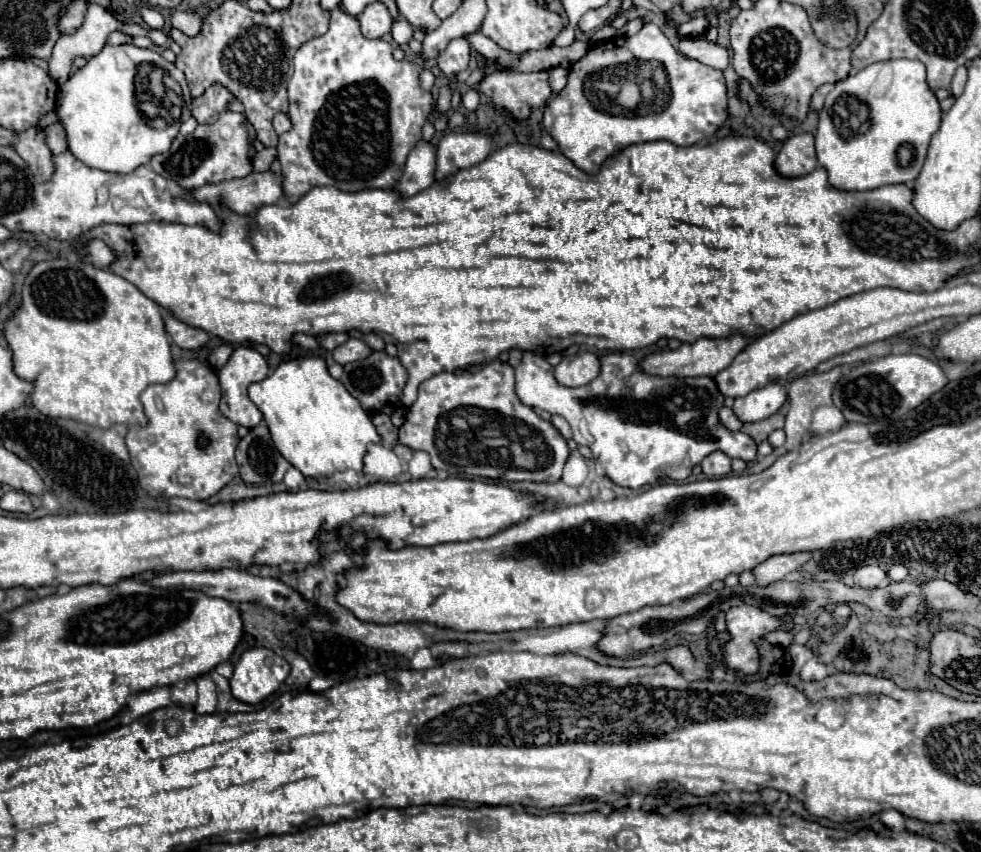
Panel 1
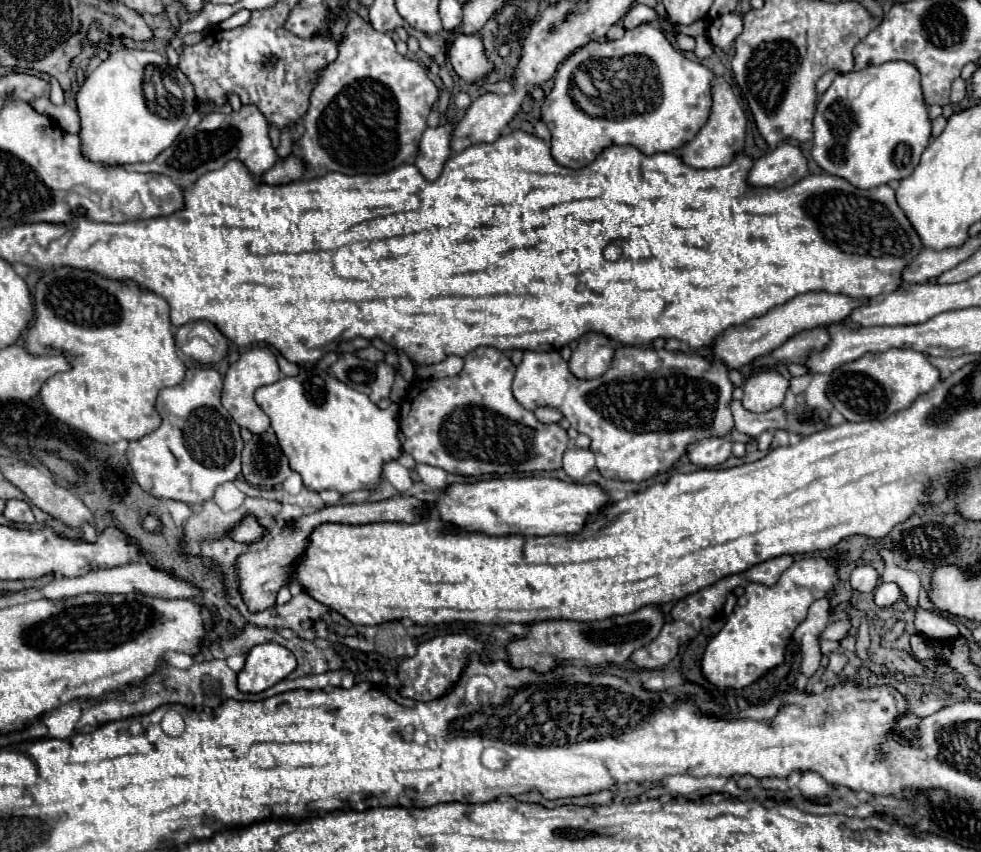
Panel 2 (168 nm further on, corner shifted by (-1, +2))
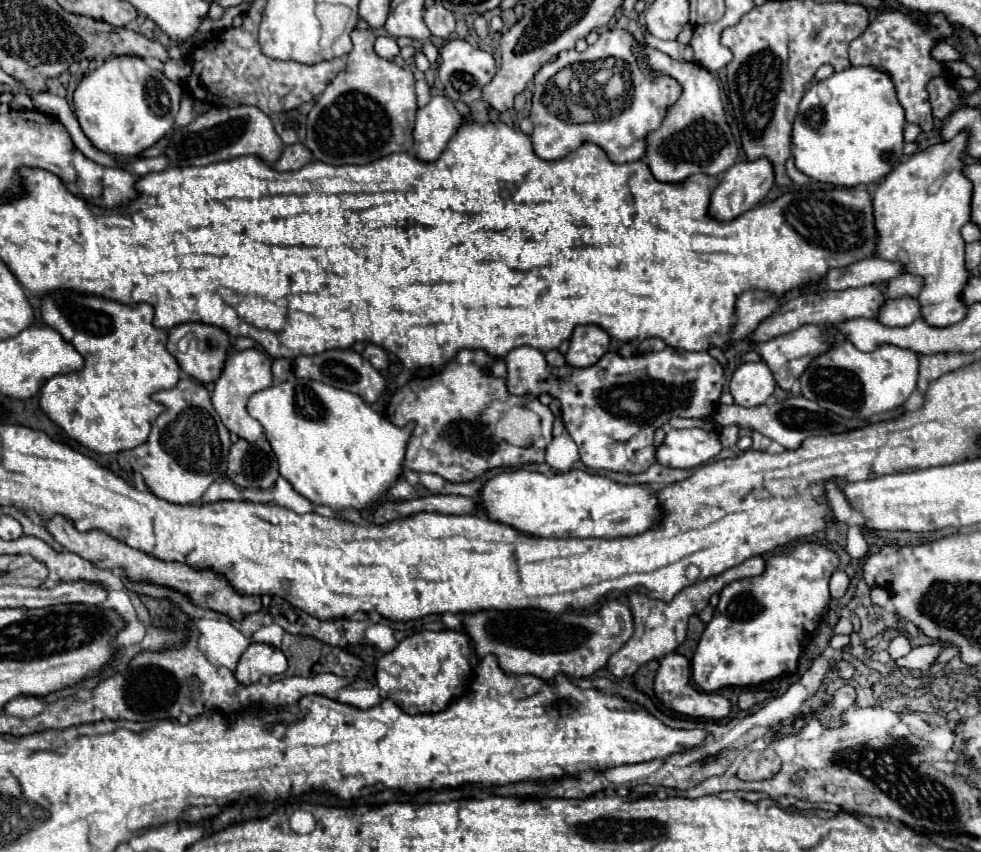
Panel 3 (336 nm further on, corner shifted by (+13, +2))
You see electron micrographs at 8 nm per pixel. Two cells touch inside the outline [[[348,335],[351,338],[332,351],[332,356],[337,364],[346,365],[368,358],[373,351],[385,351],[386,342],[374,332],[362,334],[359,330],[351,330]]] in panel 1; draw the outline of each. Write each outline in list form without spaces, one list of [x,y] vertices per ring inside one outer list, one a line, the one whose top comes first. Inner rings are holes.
[[[351,330],[348,332],[348,335],[350,337],[358,338],[363,340],[363,342],[366,342],[372,348],[372,351],[381,352],[385,351],[386,342],[378,336],[378,334],[374,334],[374,332],[370,334],[362,334],[359,330]]]
[[[351,337],[342,346],[332,351],[332,356],[337,364],[346,365],[368,358],[372,354],[372,348],[363,340]]]

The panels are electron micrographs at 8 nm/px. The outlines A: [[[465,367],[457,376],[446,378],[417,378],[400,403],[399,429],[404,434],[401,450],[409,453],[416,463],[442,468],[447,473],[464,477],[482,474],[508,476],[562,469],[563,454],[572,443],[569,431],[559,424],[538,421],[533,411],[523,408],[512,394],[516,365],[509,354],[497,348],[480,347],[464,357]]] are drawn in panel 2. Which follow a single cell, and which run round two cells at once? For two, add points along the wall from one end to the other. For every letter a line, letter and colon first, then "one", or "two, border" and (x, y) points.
A: one

